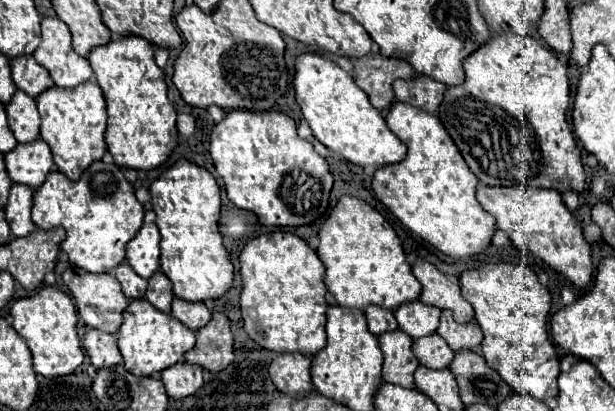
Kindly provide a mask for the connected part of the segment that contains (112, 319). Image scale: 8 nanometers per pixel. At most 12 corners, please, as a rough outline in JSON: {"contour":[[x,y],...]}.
{"contour":[[69,265],[63,281],[85,325],[117,333],[129,299],[113,273]]}

